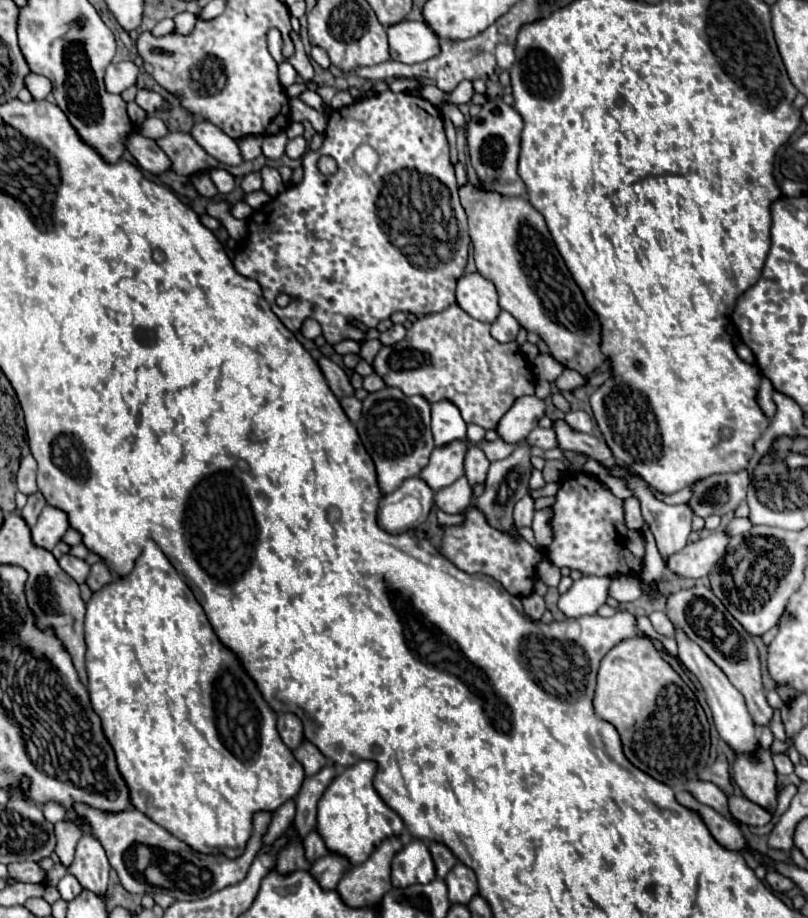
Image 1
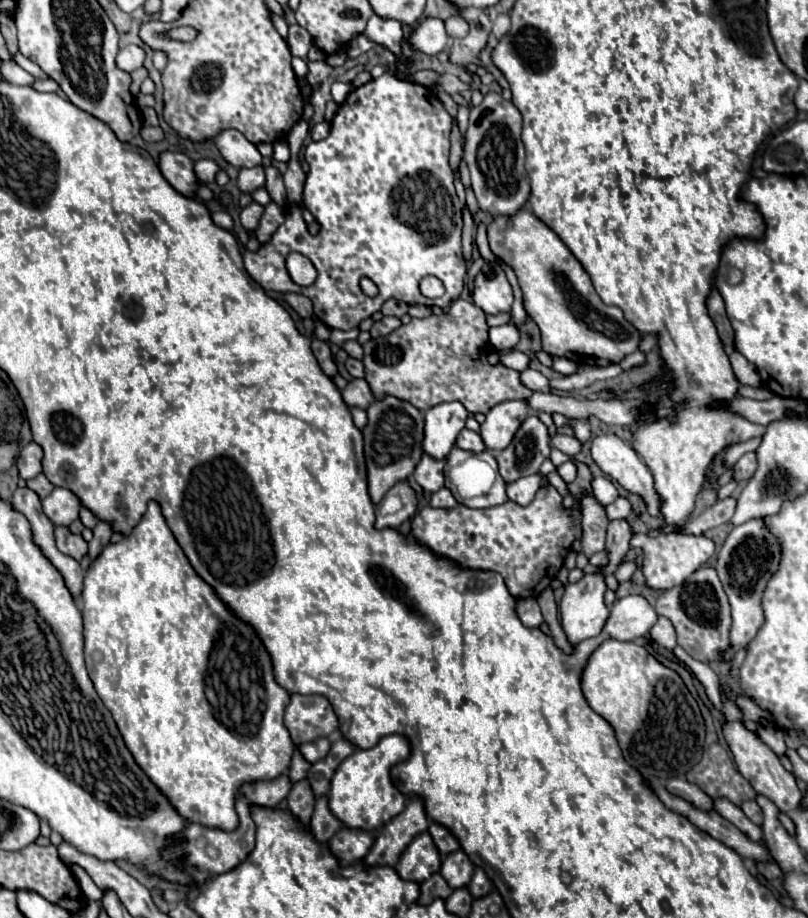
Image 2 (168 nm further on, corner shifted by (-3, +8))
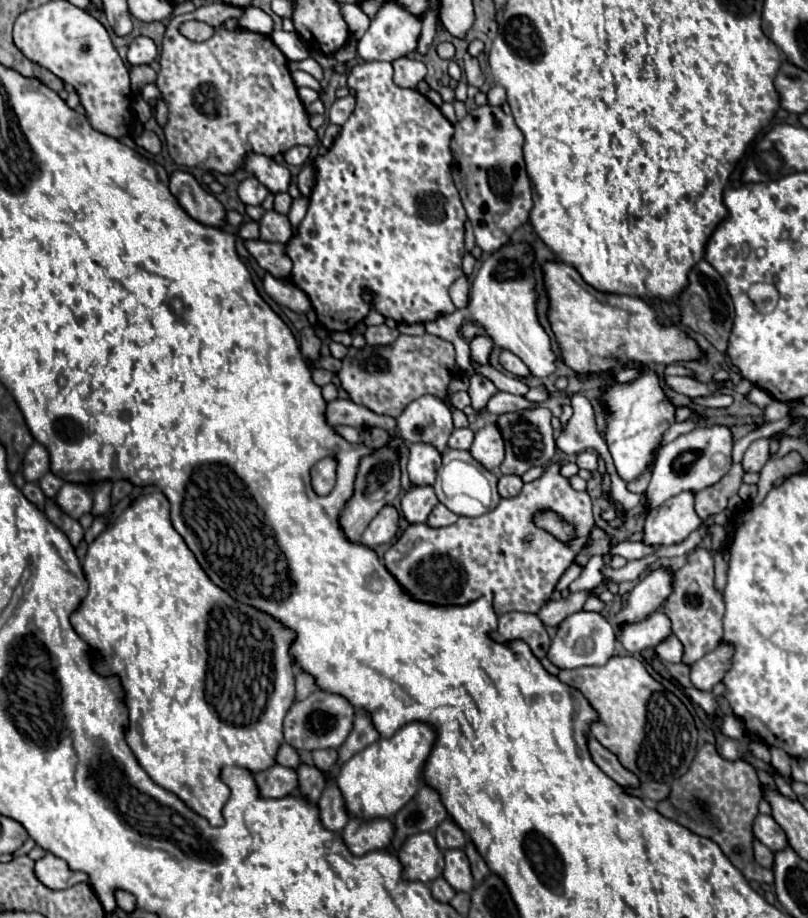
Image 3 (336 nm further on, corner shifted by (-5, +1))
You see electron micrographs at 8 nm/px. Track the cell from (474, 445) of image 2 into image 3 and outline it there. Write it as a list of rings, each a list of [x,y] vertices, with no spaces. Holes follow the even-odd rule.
[[[461,428],[461,430],[453,430],[451,438],[449,438],[449,448],[457,448],[457,450],[469,450],[473,444],[473,432],[469,428]]]

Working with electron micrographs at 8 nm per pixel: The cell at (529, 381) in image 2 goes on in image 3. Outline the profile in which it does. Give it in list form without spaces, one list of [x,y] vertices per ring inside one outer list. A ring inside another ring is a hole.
[[[473,364],[473,368],[475,368],[475,372],[479,372],[479,374],[491,378],[493,384],[495,384],[501,392],[521,394],[521,396],[529,392],[529,386],[527,386],[527,382],[525,382],[523,378],[505,374],[505,372],[501,372],[501,370],[497,370],[497,368],[489,368],[489,366],[477,366],[477,364]]]

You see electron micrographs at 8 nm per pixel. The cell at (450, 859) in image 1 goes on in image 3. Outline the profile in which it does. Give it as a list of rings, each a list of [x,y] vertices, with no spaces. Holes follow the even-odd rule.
[[[447,818],[437,826],[435,842],[441,850],[451,850],[451,848],[463,848],[467,840],[465,840],[463,830],[451,818]]]

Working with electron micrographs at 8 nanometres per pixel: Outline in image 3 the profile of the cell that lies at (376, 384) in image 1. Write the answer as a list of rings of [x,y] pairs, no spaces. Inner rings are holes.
[[[337,398],[337,400],[329,402],[327,404],[327,422],[331,426],[347,424],[347,426],[353,426],[353,428],[377,426],[377,428],[383,428],[387,432],[393,432],[395,426],[397,426],[395,418],[375,414],[361,404],[355,404],[351,398]]]

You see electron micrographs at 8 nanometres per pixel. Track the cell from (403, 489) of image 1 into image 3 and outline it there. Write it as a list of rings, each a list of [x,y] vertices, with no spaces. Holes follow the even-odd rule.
[[[385,506],[379,516],[375,516],[371,520],[371,524],[367,526],[367,530],[361,536],[361,542],[367,544],[369,548],[375,548],[379,544],[387,544],[393,540],[393,536],[399,530],[399,520],[401,514],[395,506]]]

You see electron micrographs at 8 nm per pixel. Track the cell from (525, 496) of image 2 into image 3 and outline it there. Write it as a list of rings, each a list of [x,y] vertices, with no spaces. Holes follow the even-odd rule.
[[[501,476],[499,478],[499,494],[503,498],[515,498],[515,496],[519,496],[521,488],[523,488],[523,482],[521,482],[519,476]]]

